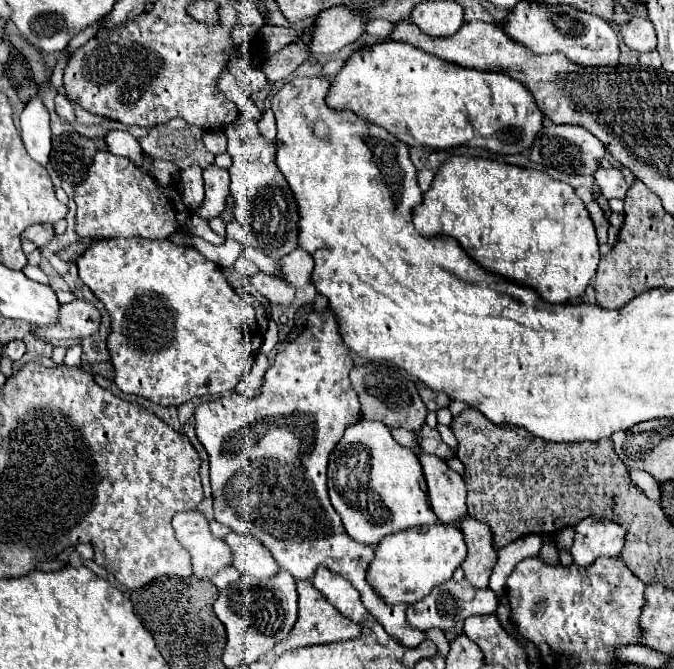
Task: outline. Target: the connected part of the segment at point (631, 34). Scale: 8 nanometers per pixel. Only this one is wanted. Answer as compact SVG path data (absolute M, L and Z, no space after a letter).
M632 19L630 23L620 27L620 35L624 37L624 43L638 53L656 49L656 29L652 27L652 21Z

